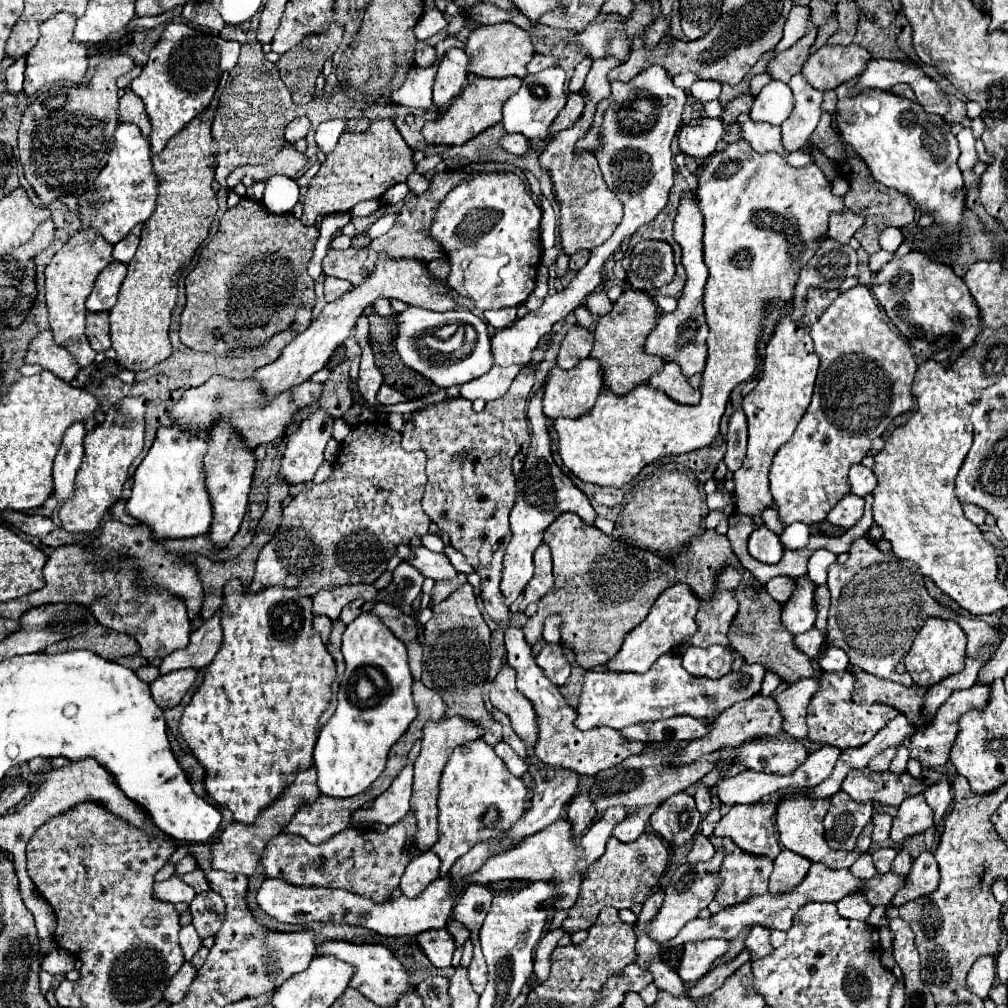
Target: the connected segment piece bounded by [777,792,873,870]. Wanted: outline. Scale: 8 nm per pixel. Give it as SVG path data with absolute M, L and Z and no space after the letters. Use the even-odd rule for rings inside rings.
M791 792L791 794L785 794L781 798L781 802L777 804L777 828L779 828L779 840L785 848L789 850L795 850L797 854L809 858L811 862L821 862L825 866L831 866L833 870L837 868L849 868L857 858L859 854L867 852L869 846L871 846L871 832L873 832L873 822L869 822L861 832L857 841L857 850L853 852L835 852L827 846L825 842L825 829L823 827L823 819L829 810L829 800L827 798L819 798L819 800L813 800L811 796L805 796L801 792Z

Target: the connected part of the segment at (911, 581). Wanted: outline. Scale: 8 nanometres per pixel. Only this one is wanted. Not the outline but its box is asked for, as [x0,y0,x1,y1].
[827,538,1001,686]

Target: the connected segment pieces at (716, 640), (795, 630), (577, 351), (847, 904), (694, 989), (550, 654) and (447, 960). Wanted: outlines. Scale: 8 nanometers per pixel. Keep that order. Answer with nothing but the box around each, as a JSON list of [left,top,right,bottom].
[[683,568,739,648],[781,576,817,636],[557,324,593,370],[837,894,873,922],[689,950,749,1002],[537,644,569,686],[417,928,455,968]]

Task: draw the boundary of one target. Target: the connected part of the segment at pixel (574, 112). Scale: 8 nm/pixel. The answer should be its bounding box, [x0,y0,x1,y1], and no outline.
[551,92,583,134]

